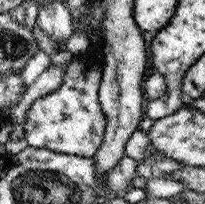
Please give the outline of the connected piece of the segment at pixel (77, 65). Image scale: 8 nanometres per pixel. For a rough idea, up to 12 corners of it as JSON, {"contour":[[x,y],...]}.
{"contour":[[92,44],[28,109],[29,146],[86,158],[107,129]]}

